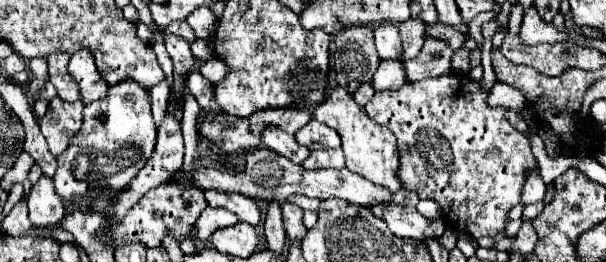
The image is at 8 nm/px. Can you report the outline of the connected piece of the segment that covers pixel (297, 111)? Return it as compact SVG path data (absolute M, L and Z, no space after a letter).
M279 108L279 110L259 110L249 116L251 134L261 138L265 126L279 126L287 134L295 134L313 118L307 108Z

